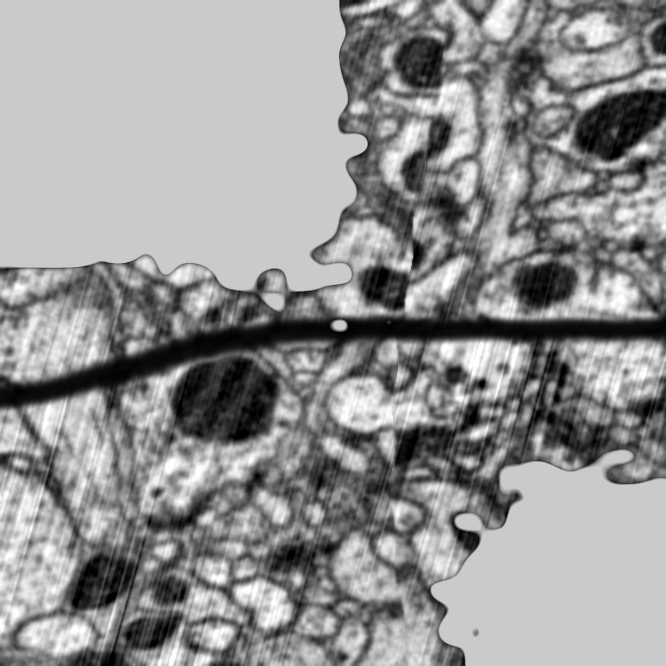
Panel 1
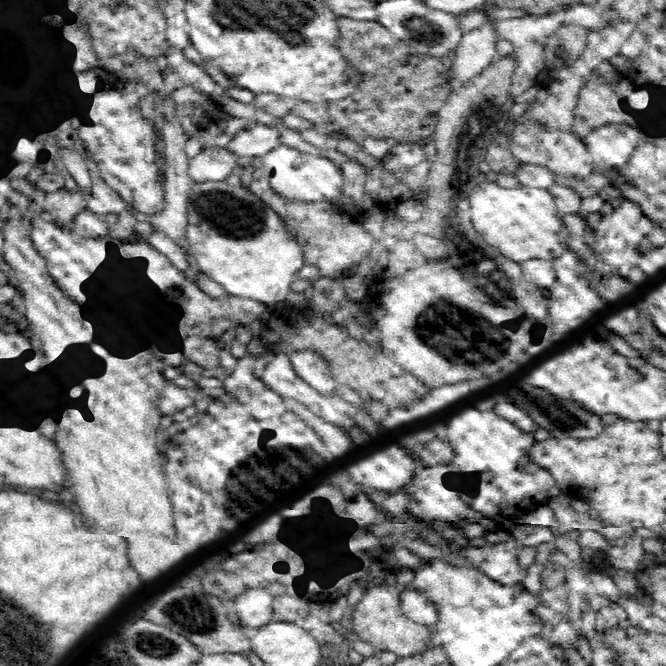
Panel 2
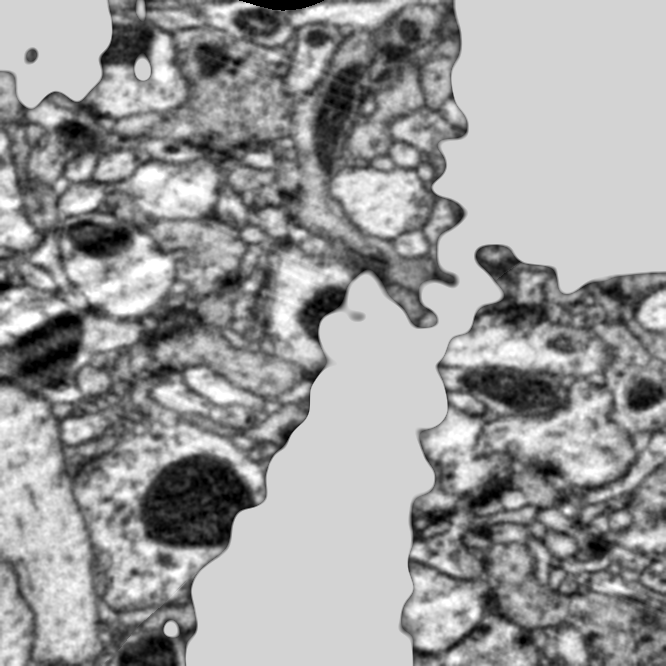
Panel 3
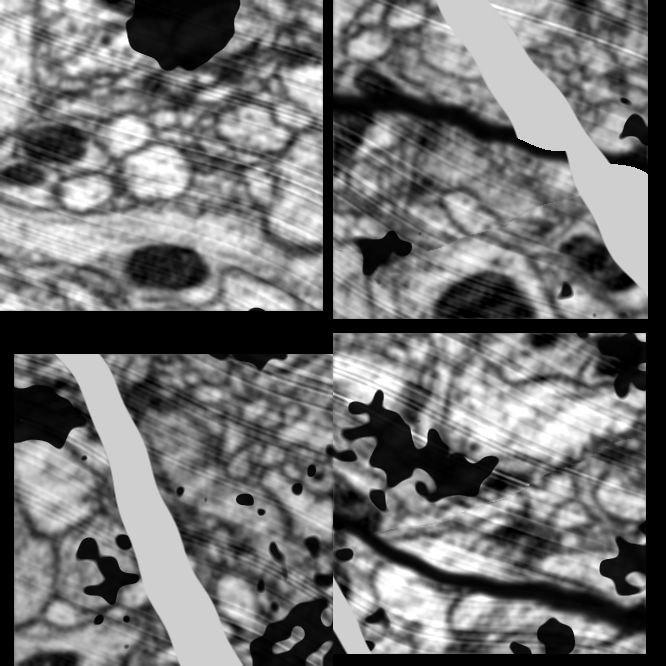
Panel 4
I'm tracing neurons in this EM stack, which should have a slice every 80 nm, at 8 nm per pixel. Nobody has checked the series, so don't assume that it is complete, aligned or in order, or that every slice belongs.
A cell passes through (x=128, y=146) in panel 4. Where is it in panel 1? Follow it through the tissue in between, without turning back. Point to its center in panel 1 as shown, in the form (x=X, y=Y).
(x=215, y=571)

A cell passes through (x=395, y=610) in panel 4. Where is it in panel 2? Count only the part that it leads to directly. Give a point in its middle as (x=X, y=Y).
(x=484, y=443)

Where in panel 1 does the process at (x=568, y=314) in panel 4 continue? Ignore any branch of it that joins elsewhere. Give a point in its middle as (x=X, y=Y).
(x=361, y=404)

